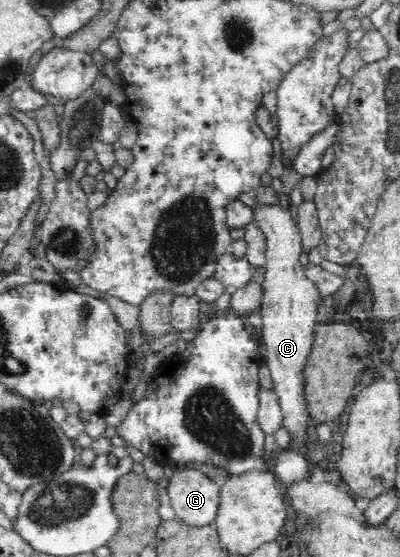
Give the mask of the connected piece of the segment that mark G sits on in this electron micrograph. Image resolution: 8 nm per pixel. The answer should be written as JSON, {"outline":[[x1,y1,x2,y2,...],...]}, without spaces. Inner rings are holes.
{"outline":[[194,468,174,470,167,494,175,516,190,525,214,523,220,510,221,483]]}

